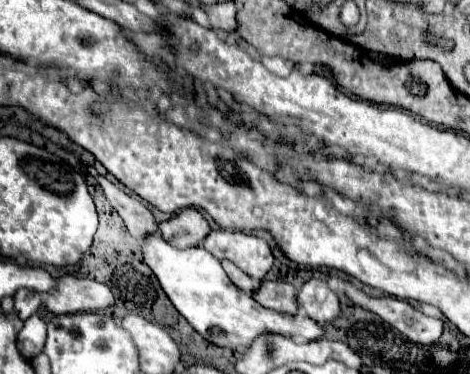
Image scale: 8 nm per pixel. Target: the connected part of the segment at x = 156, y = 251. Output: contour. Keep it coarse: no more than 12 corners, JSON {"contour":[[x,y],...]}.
{"contour":[[142,242],[174,308],[216,346],[262,332],[310,342],[304,314],[262,308],[204,248]]}

